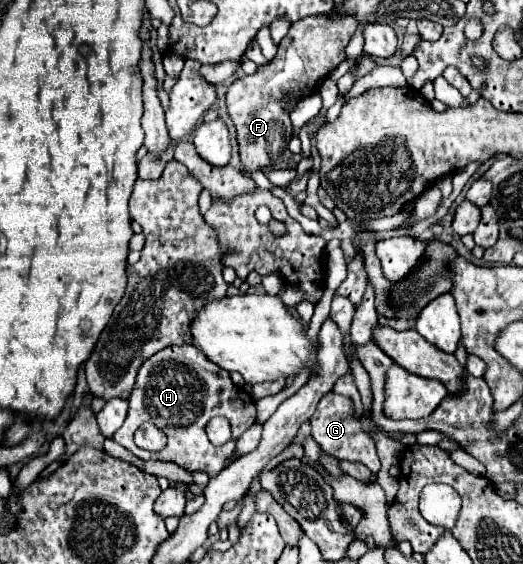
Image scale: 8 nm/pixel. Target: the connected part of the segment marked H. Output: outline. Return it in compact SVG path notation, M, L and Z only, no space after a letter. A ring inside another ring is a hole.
M167 346L151 358L147 358L137 374L133 394L129 398L129 410L123 426L113 440L127 448L141 460L169 460L187 472L207 472L209 478L217 476L235 454L239 436L255 424L255 402L243 388L231 382L231 376L217 364L209 362L195 346ZM225 416L231 422L231 440L223 446L213 446L207 438L205 426L211 418ZM143 422L153 422L167 434L167 448L161 452L145 452L135 446L133 434Z

